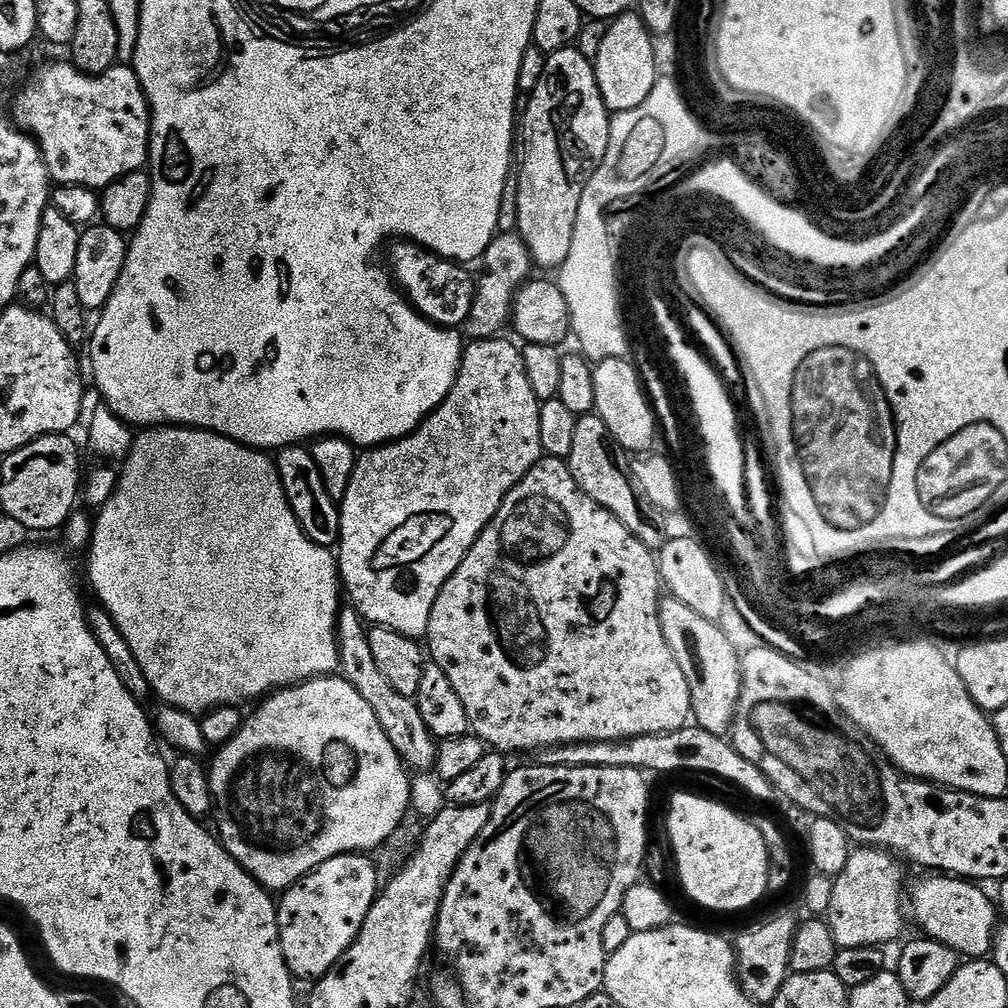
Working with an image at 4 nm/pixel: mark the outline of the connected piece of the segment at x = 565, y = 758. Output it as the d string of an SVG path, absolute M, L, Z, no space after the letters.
M698 726L680 728L676 732L663 732L662 734L646 734L635 736L629 740L611 740L610 742L590 742L589 744L561 744L558 748L549 748L541 751L538 756L540 764L557 764L559 768L637 768L639 772L713 772L732 784L737 784L744 792L749 792L756 800L777 799L775 786L754 766L754 762L746 762L742 754L738 754L735 747L725 737L715 736Z

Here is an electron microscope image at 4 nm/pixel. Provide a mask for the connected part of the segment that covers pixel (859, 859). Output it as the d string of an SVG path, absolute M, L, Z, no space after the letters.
M860 846L853 851L840 875L835 877L826 913L837 949L887 946L899 938L904 928L900 899L906 896L903 867L905 865L887 850Z

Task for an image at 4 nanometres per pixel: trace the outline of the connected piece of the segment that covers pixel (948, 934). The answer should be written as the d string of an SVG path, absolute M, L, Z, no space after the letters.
M928 874L925 880L920 880L916 885L911 885L910 900L912 896L912 912L916 915L916 920L920 923L920 928L925 937L930 940L937 940L950 950L954 950L956 955L968 960L978 960L987 957L992 950L992 940L996 937L998 927L998 908L992 900L983 892L979 883L963 878L957 878L947 874Z

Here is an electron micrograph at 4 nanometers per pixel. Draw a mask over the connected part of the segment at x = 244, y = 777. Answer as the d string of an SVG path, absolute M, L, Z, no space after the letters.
M333 674L331 676L320 676L316 680L308 680L304 684L296 684L293 688L282 688L279 692L271 693L259 701L255 705L256 713L253 716L249 715L244 721L242 730L234 737L230 738L230 742L219 745L216 757L213 755L210 760L210 767L208 768L208 781L212 787L212 799L214 801L214 821L220 827L220 832L218 831L218 839L224 848L230 853L232 857L240 863L240 865L249 872L255 880L262 885L265 890L272 894L280 894L285 890L292 887L293 884L298 883L304 876L309 876L310 873L315 870L318 866L322 866L326 862L330 862L330 858L338 858L339 856L346 856L349 854L372 854L375 853L375 848L380 848L396 831L400 828L400 823L404 820L404 815L410 812L411 805L411 792L412 792L412 783L410 779L409 769L406 767L404 761L401 759L399 753L396 752L395 747L391 745L390 738L388 733L384 732L382 726L379 724L379 720L374 714L374 710L370 708L370 703L366 702L365 698L362 698L362 694L355 689L355 686L351 684L348 680L344 678L343 675Z

